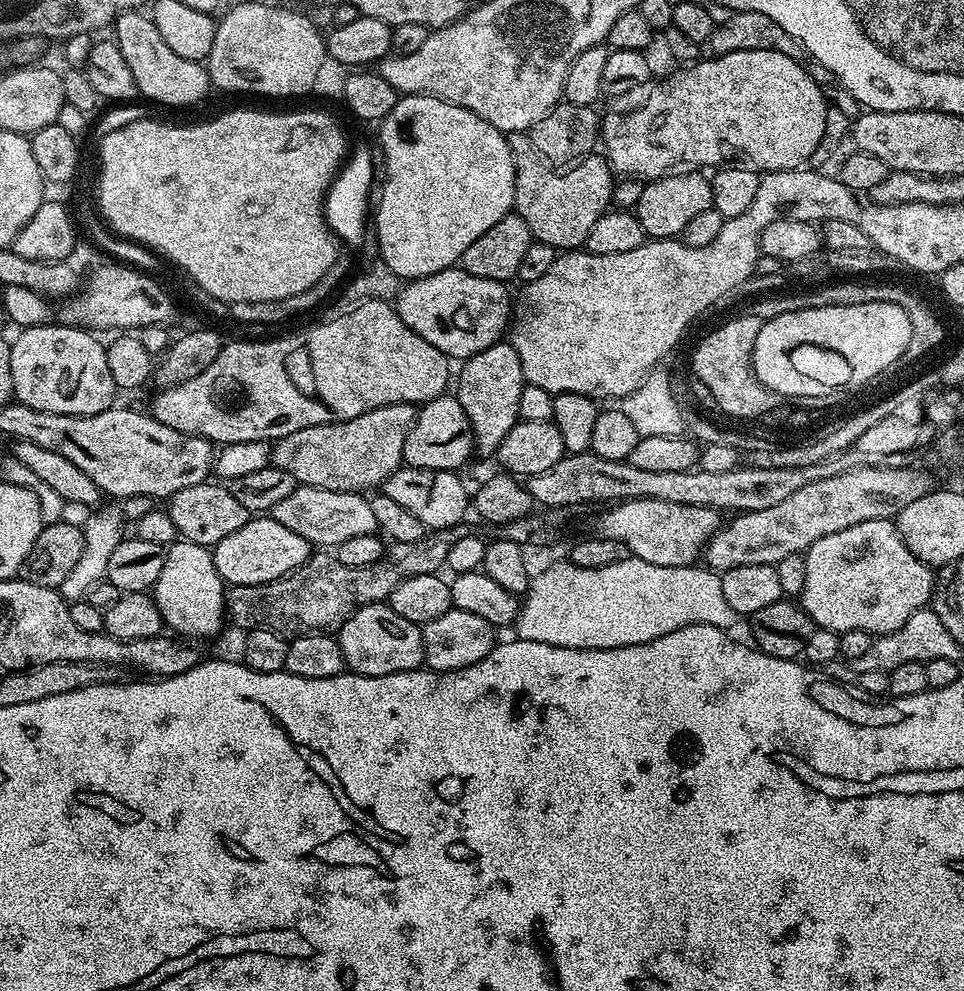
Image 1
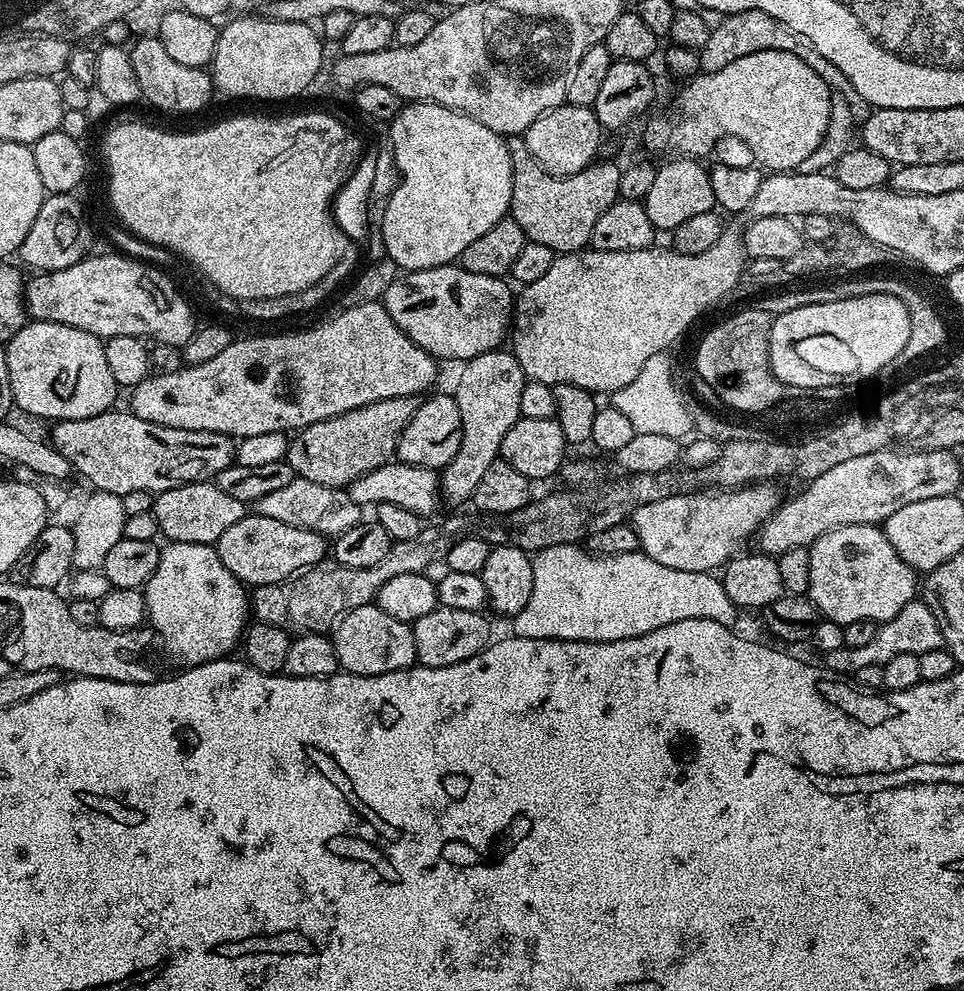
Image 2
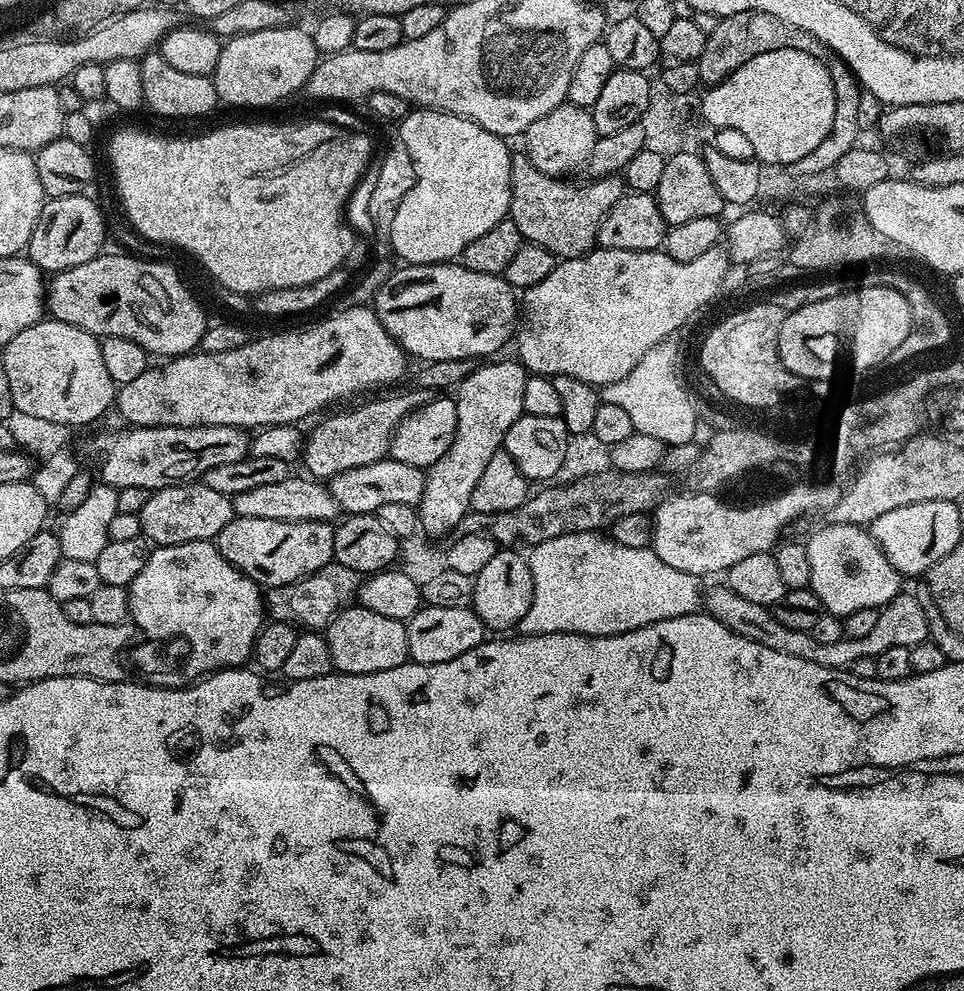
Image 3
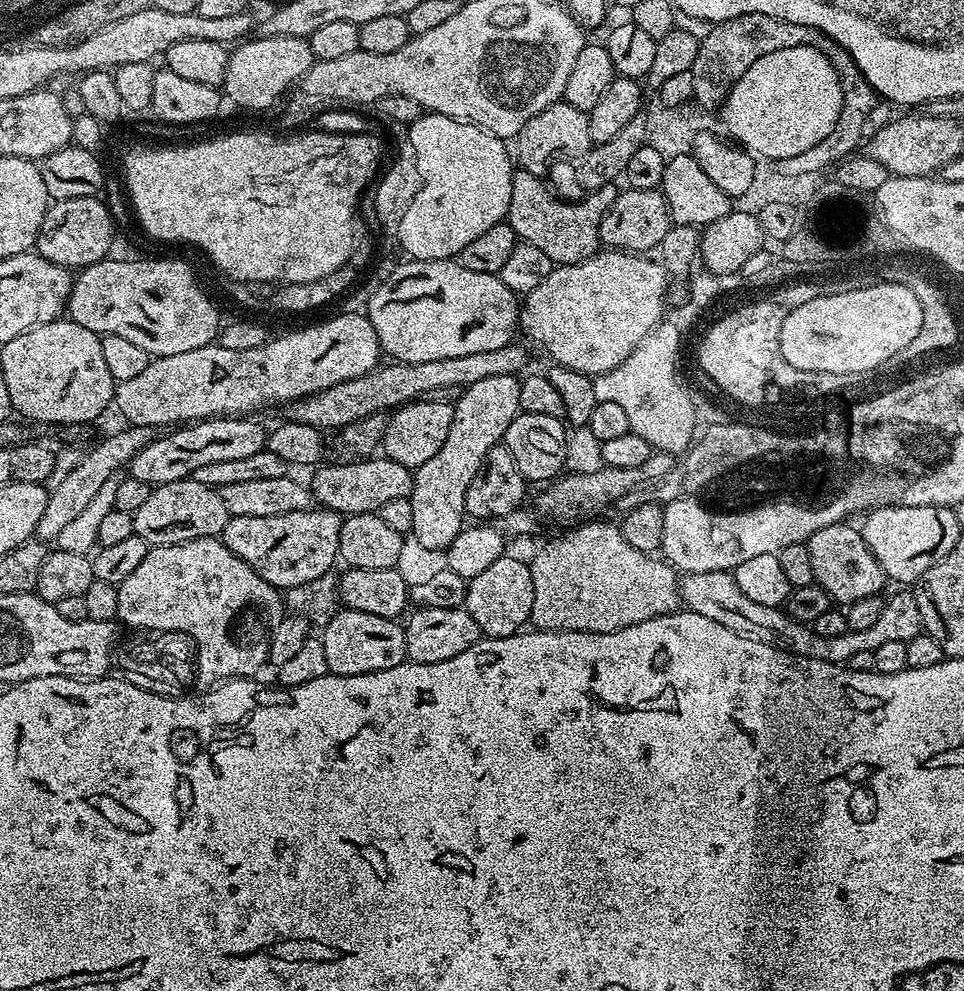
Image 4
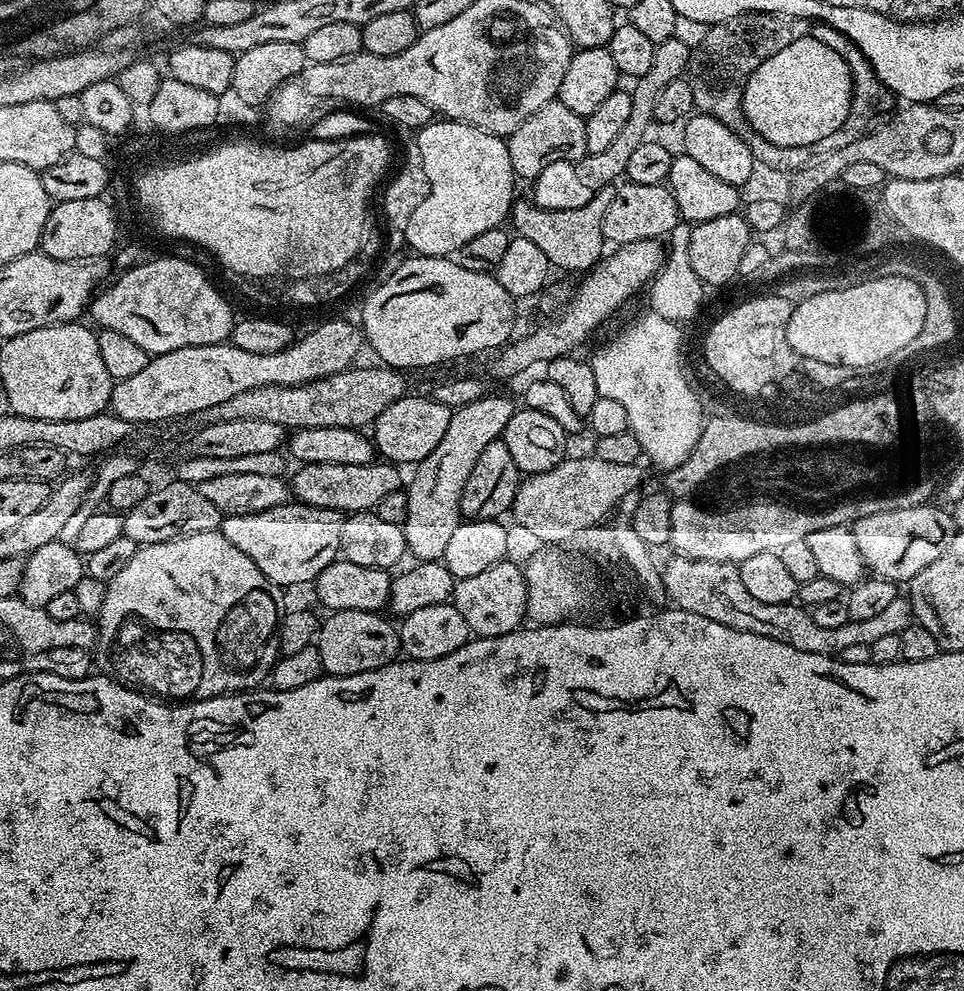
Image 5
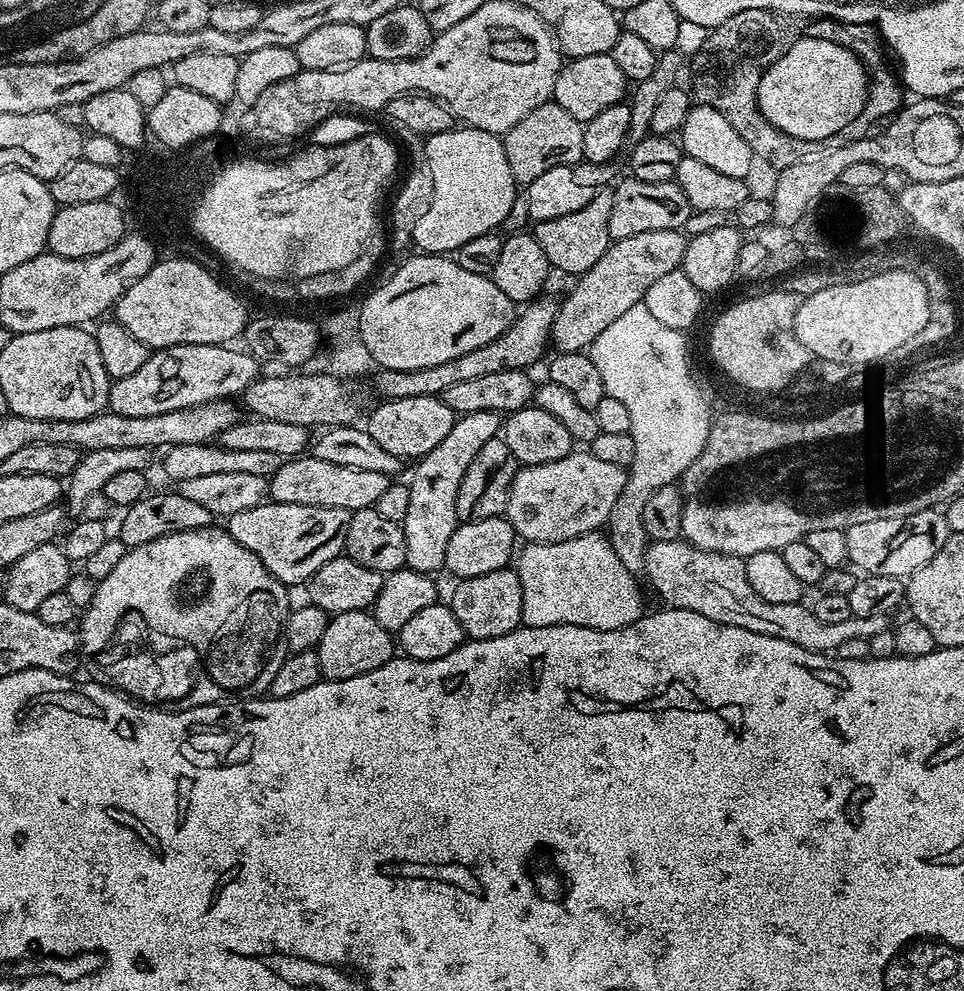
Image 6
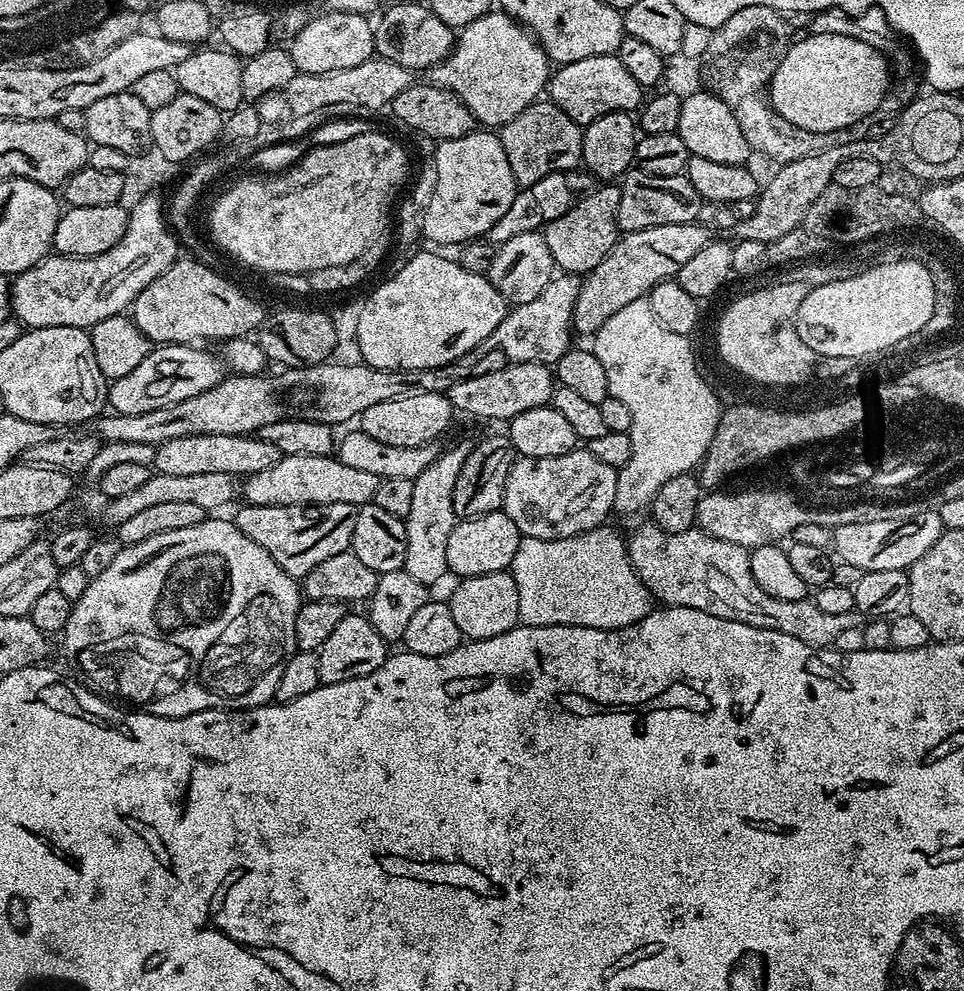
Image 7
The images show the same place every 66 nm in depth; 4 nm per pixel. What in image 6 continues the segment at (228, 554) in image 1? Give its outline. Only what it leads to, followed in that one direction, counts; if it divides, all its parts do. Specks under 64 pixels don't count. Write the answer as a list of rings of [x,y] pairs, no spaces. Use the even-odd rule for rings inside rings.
[[[265,502],[226,517],[226,530],[286,586],[303,585],[326,562],[344,552],[352,513],[345,508]]]

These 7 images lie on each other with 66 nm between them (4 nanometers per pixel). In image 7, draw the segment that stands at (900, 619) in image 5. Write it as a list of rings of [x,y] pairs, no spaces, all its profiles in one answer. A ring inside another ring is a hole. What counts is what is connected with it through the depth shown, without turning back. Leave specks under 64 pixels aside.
[[[647,522],[631,537],[627,537],[628,557],[638,574],[642,578],[648,591],[657,601],[674,608],[693,608],[702,610],[706,614],[714,614],[718,618],[746,622],[750,626],[778,630],[782,634],[790,634],[790,638],[798,638],[798,642],[808,644],[812,648],[826,648],[835,645],[838,634],[842,630],[857,627],[856,612],[846,614],[825,614],[818,610],[815,599],[809,598],[798,602],[782,602],[782,598],[770,598],[758,582],[754,582],[754,574],[750,570],[749,549],[738,546],[729,540],[718,540],[711,533],[693,526],[684,532],[663,532],[654,522]]]

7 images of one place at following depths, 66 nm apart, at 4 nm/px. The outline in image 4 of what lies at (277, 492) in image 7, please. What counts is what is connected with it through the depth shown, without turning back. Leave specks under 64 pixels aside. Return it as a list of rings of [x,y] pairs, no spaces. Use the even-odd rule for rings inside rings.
[[[376,454],[371,458],[356,458],[348,463],[352,464],[325,463],[315,469],[316,477],[310,480],[310,487],[319,507],[329,508],[331,512],[339,512],[341,517],[345,517],[377,512],[384,503],[394,498],[411,497],[414,472],[402,466],[402,462],[394,462],[383,454]]]

